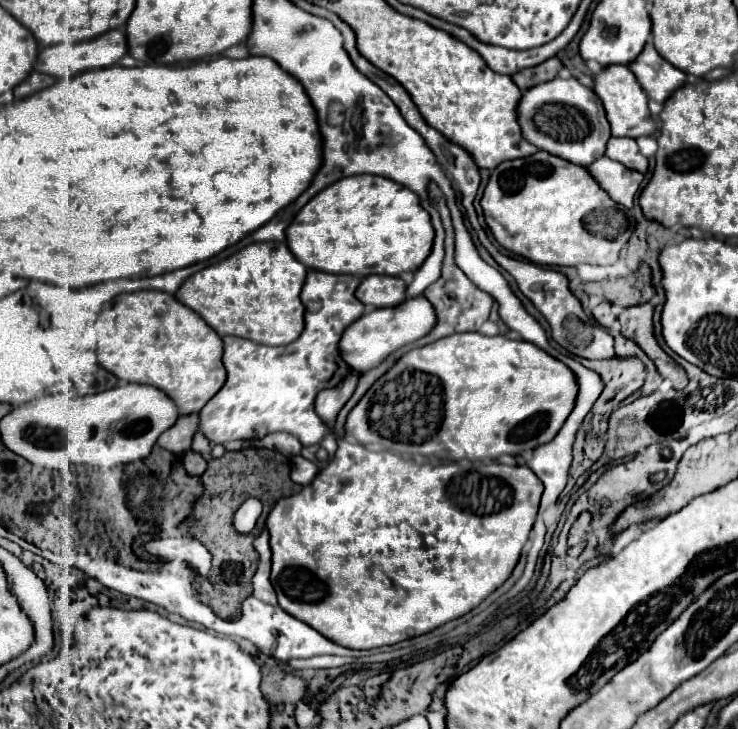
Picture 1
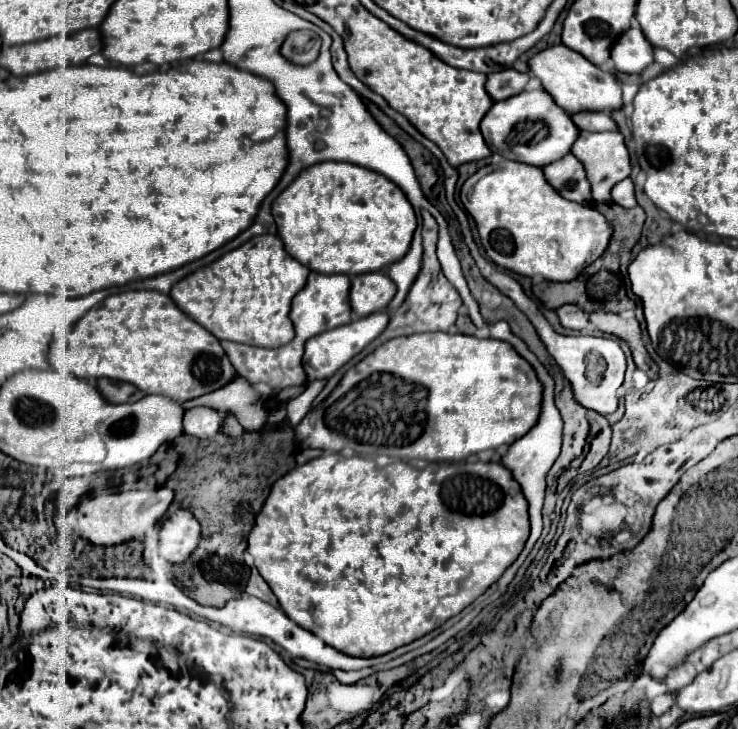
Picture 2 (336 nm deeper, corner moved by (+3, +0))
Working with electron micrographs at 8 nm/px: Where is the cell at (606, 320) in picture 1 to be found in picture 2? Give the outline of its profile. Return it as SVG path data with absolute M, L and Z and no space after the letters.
M563 305L557 309L557 317L561 321L563 327L573 329L573 331L581 331L587 327L587 315L577 307L577 305Z

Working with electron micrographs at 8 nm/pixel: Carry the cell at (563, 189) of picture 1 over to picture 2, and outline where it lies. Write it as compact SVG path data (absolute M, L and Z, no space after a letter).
M501 159L487 175L483 175L473 185L471 195L463 185L461 203L477 225L479 239L487 257L499 267L505 267L525 277L543 277L547 281L573 281L585 265L593 263L605 251L611 239L611 227L601 213L591 207L561 199L561 195L545 181L539 167L517 161Z

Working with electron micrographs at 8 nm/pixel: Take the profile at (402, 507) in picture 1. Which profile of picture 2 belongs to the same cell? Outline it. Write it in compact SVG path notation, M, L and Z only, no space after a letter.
M335 453L334 455L324 454L301 467L295 467L277 483L273 483L271 495L267 497L263 509L255 517L255 525L249 533L247 551L255 557L255 567L259 575L267 581L267 585L279 599L279 605L289 619L293 619L297 625L305 627L307 631L311 631L313 635L317 635L319 639L323 639L327 645L335 647L341 653L347 653L353 657L377 657L423 637L425 633L443 625L449 617L461 613L481 593L485 593L505 573L505 569L519 557L527 537L529 537L527 501L521 493L519 483L513 479L511 471L503 467L501 463L495 463L495 461L433 463L423 473L419 473L403 461L377 467L372 459L361 459L358 456L343 457Z

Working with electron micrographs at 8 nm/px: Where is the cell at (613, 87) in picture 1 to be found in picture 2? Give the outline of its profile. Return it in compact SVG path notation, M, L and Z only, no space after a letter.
M555 45L539 51L529 59L529 71L541 81L543 89L553 97L553 101L569 111L603 111L603 109L621 109L621 87L611 73L601 71L593 63L589 63L583 55L571 51L565 45Z

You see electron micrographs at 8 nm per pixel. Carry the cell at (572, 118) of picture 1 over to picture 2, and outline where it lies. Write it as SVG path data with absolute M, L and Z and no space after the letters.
M543 89L531 93L523 91L511 99L497 101L481 121L481 133L493 153L535 167L545 167L547 163L553 163L567 155L579 135L567 111L557 107L551 95L547 95Z

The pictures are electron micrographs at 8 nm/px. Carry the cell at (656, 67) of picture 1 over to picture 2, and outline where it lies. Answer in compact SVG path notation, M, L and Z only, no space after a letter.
M633 25L617 39L611 49L611 59L617 71L641 73L649 63L653 63L653 45L645 39L643 31Z

